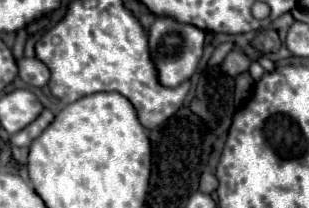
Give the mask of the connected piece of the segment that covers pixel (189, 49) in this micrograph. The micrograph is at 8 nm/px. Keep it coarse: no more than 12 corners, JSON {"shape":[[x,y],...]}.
{"shape":[[167,17],[149,29],[159,83],[195,73],[205,31]]}

